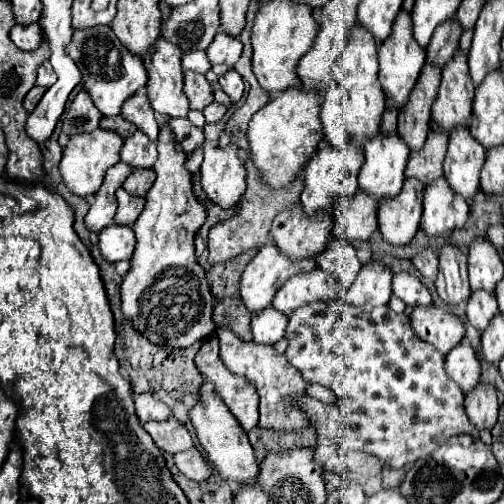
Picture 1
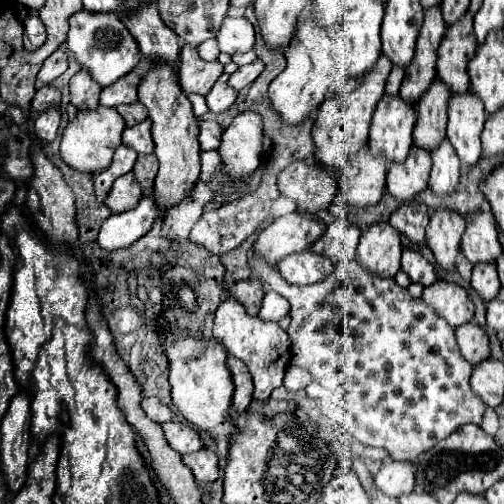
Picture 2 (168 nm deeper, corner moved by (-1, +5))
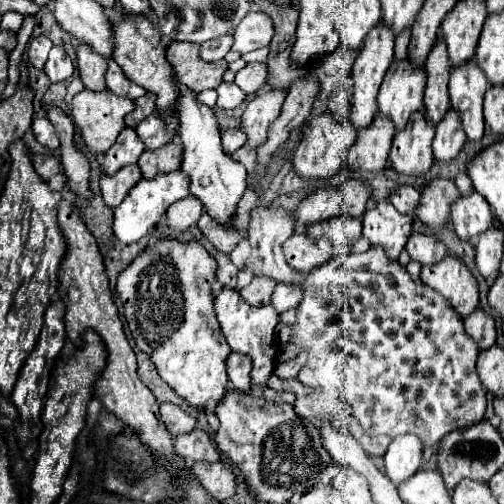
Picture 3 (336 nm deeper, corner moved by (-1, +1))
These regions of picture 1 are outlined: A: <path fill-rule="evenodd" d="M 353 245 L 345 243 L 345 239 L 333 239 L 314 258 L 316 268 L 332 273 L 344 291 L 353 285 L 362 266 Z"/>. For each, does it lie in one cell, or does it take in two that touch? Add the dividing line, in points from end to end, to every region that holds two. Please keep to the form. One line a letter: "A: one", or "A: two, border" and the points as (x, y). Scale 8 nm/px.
A: one

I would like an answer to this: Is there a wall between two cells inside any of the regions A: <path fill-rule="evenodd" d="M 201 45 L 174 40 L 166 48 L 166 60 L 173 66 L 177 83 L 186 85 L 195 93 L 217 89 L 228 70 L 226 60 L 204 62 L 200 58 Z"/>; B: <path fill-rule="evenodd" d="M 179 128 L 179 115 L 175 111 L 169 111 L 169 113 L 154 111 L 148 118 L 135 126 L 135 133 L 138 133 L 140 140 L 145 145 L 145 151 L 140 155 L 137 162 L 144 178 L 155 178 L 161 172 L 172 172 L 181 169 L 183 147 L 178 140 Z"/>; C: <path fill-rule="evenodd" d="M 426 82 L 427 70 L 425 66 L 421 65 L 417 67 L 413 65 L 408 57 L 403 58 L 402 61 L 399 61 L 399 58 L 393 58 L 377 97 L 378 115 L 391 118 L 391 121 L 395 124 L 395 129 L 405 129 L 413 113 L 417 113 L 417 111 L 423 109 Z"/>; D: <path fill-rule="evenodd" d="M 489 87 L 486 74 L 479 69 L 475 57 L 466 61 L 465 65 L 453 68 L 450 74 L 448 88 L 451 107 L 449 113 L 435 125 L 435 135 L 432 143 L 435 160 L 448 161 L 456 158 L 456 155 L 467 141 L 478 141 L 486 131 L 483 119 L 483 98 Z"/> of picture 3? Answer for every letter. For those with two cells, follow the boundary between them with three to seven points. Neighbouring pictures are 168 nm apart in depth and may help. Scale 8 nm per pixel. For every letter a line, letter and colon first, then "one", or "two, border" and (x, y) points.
A: one
B: two, border (177, 140), (169, 141), (156, 149), (145, 150)
C: one
D: two, border (451, 107), (454, 108), (458, 115), (462, 124), (462, 131), (467, 140)

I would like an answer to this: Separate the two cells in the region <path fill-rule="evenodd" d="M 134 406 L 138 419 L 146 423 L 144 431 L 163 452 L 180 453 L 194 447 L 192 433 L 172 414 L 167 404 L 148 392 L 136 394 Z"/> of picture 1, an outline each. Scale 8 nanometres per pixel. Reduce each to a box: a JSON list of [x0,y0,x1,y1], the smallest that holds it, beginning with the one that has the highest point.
[[134,392,173,423],[144,415,194,455]]

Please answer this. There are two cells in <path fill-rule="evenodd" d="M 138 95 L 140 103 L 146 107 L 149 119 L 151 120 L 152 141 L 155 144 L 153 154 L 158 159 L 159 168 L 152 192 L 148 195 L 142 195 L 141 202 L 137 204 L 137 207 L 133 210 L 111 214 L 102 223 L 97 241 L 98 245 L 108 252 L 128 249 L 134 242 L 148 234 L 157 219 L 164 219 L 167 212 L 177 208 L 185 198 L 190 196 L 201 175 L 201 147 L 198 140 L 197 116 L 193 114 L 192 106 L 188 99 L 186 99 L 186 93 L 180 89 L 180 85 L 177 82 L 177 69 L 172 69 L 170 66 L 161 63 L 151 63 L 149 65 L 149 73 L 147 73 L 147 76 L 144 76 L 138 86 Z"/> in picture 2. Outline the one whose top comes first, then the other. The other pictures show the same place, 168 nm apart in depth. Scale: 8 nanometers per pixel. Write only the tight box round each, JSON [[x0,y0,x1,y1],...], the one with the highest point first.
[[138,63,201,220],[97,193,159,252]]

